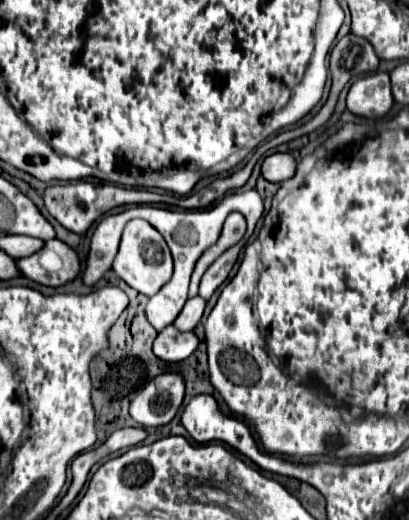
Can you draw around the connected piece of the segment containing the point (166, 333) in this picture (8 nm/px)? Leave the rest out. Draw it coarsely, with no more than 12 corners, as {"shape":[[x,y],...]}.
{"shape":[[172,325],[154,341],[156,357],[168,363],[184,361],[198,347],[192,331]]}

